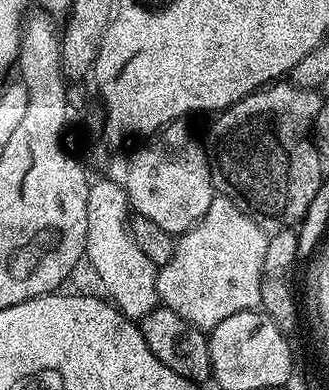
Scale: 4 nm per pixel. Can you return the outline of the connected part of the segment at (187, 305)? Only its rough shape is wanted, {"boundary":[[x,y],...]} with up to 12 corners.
{"boundary":[[215,196],[157,270],[197,329],[262,303],[267,230]]}

